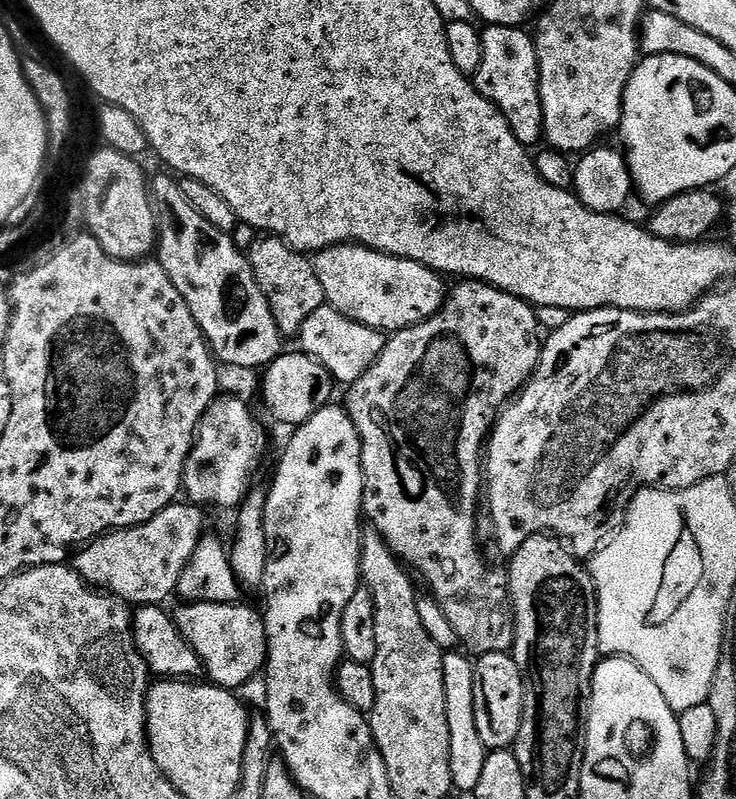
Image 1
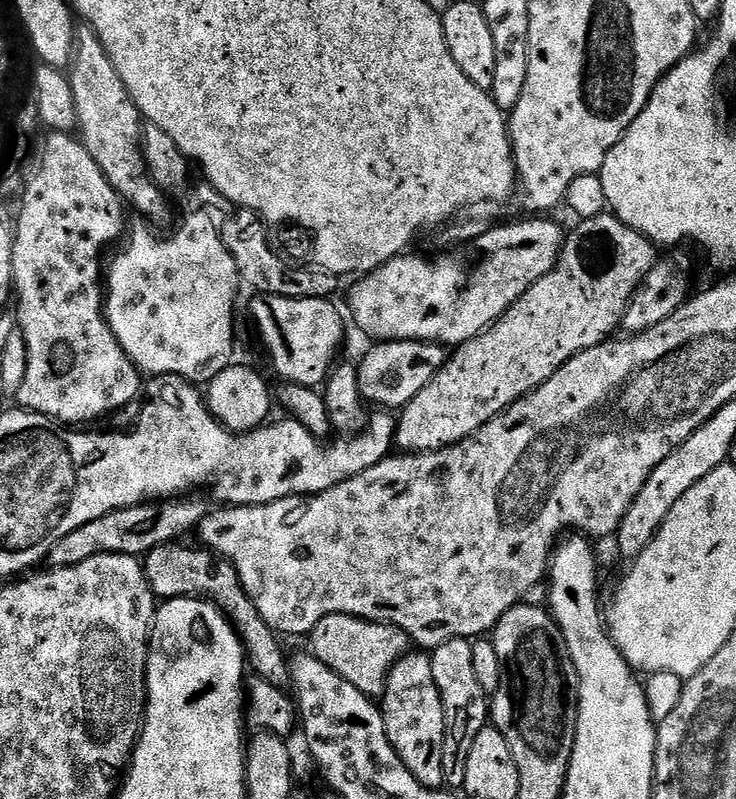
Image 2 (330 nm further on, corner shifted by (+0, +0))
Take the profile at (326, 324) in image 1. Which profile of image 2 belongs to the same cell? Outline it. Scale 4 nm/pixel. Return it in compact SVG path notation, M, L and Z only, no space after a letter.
M256 294L252 300L252 320L260 331L260 340L268 351L268 360L272 368L281 376L281 381L289 384L301 384L307 388L319 389L327 381L334 365L336 355L340 352L340 343L344 340L344 320L338 309L332 305L331 299L322 298L282 298L281 296L265 296Z

